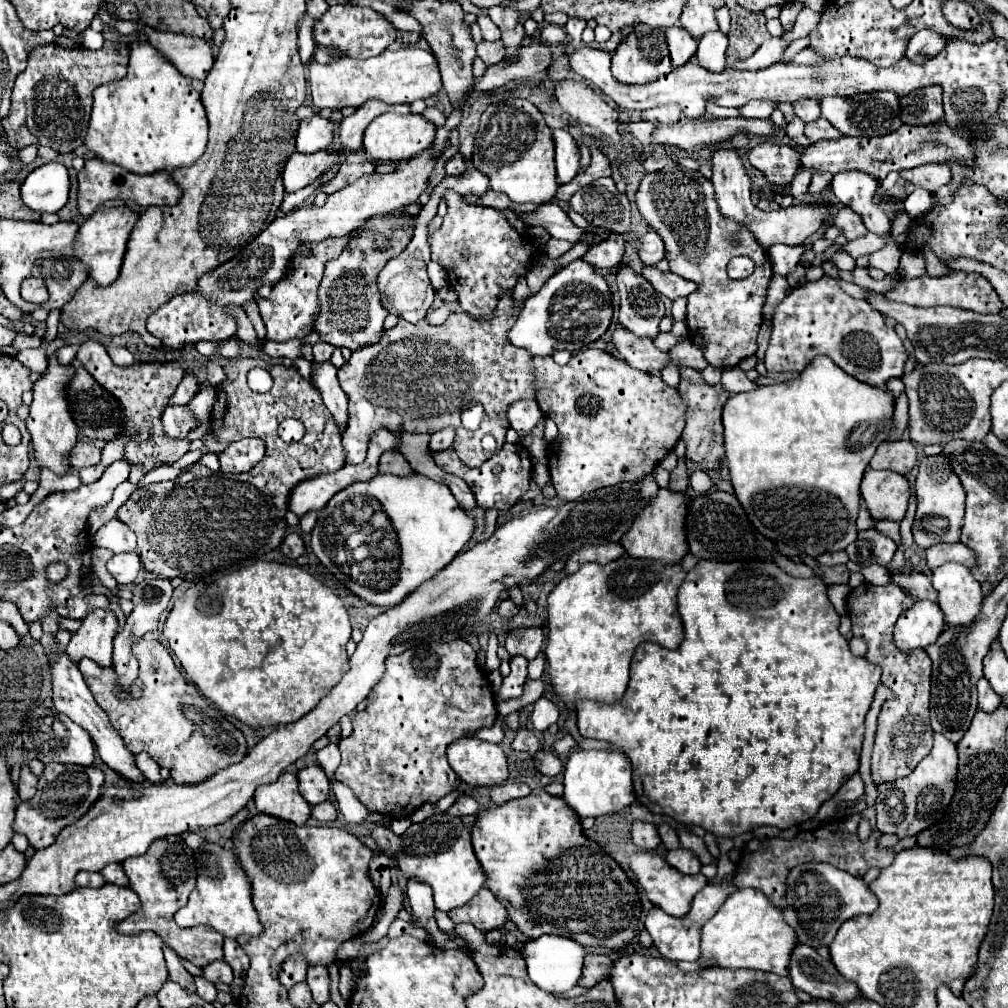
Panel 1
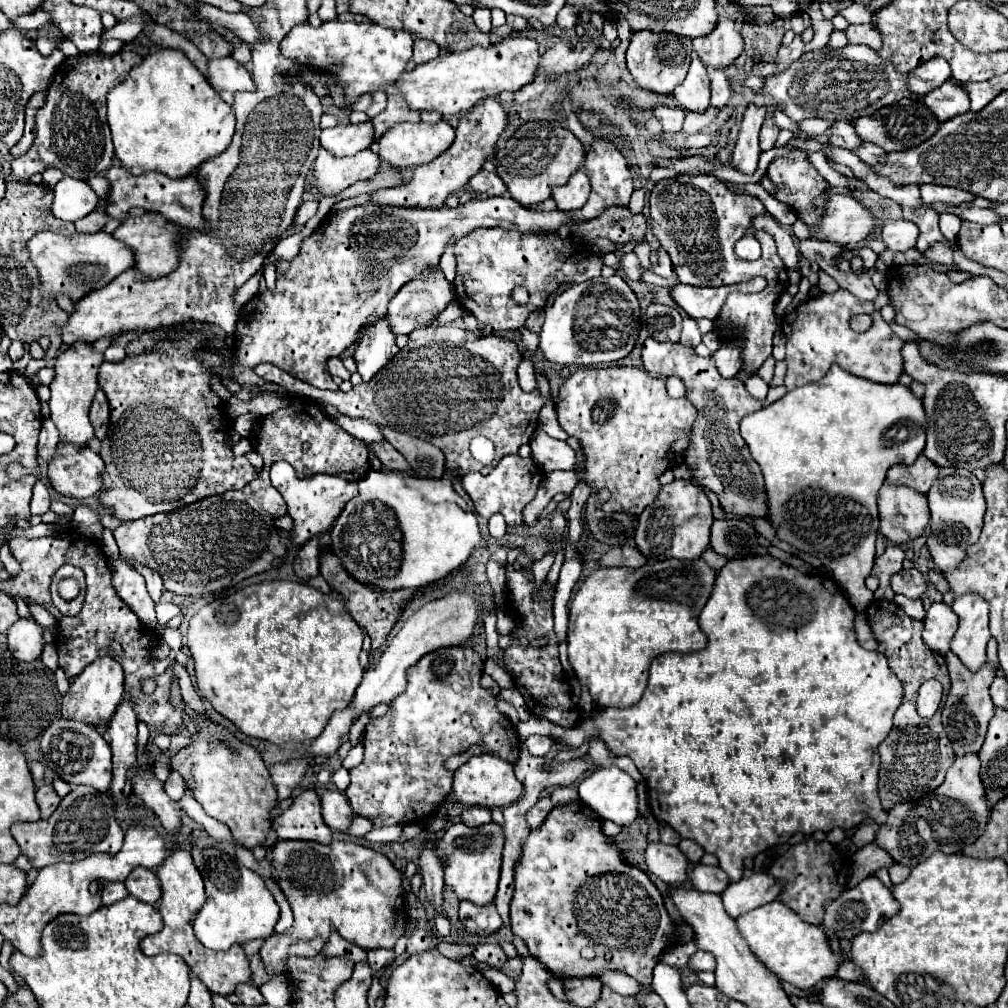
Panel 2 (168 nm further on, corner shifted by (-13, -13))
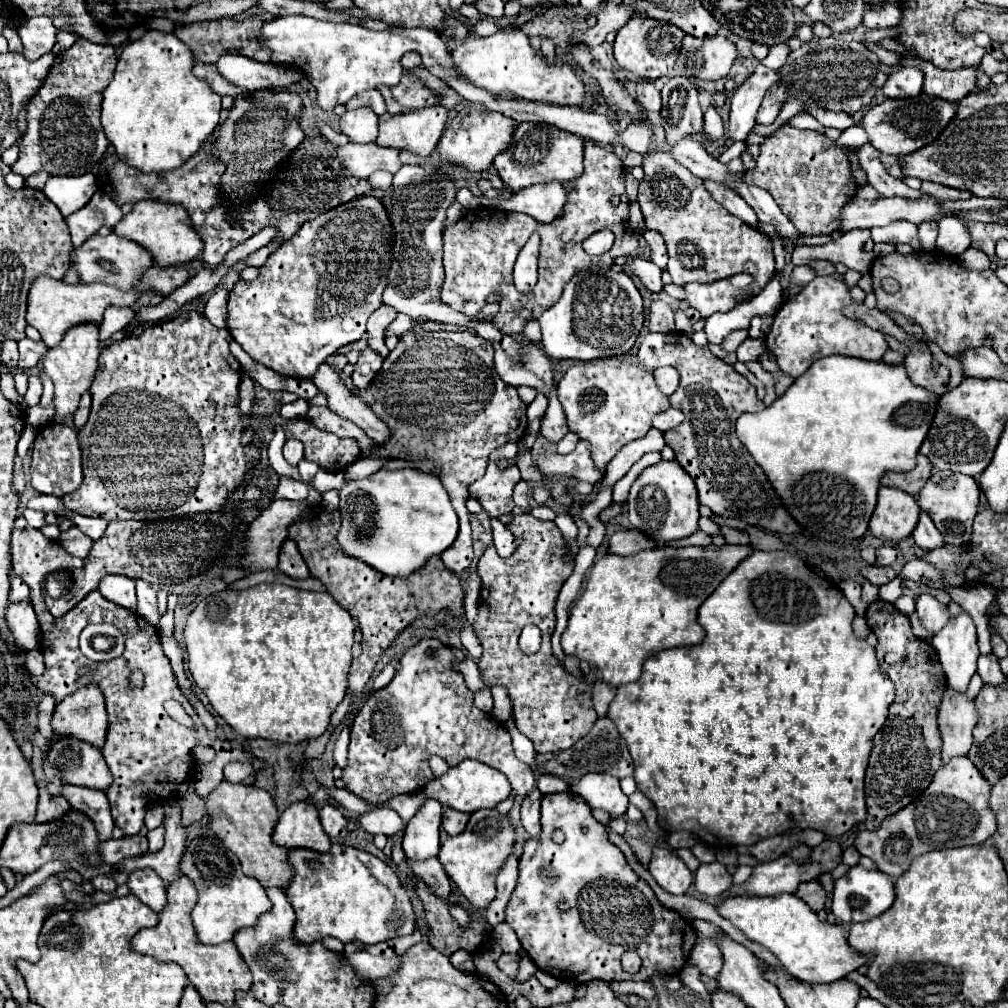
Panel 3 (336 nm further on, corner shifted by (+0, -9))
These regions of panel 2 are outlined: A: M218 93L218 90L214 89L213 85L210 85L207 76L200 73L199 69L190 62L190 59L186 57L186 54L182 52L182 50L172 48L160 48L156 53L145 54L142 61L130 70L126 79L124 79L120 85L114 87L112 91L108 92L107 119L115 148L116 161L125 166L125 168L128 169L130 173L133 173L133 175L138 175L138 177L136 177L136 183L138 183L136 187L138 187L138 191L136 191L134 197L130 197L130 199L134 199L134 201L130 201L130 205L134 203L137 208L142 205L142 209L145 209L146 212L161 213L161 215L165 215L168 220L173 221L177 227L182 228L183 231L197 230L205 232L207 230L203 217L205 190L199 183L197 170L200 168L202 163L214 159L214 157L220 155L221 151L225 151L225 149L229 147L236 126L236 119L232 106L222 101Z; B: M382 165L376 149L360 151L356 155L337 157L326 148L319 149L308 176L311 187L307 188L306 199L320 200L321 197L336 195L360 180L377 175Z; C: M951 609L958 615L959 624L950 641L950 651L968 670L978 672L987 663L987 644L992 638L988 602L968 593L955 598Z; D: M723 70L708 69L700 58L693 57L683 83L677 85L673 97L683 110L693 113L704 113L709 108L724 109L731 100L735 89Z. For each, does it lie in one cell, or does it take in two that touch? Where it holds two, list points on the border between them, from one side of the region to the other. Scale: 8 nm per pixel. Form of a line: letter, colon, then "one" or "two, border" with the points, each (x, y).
A: two, border (196, 172), (194, 171), (178, 178), (171, 178), (157, 170), (141, 172), (138, 175)
B: one
C: one
D: two, border (708, 69), (706, 72), (710, 84), (711, 104)

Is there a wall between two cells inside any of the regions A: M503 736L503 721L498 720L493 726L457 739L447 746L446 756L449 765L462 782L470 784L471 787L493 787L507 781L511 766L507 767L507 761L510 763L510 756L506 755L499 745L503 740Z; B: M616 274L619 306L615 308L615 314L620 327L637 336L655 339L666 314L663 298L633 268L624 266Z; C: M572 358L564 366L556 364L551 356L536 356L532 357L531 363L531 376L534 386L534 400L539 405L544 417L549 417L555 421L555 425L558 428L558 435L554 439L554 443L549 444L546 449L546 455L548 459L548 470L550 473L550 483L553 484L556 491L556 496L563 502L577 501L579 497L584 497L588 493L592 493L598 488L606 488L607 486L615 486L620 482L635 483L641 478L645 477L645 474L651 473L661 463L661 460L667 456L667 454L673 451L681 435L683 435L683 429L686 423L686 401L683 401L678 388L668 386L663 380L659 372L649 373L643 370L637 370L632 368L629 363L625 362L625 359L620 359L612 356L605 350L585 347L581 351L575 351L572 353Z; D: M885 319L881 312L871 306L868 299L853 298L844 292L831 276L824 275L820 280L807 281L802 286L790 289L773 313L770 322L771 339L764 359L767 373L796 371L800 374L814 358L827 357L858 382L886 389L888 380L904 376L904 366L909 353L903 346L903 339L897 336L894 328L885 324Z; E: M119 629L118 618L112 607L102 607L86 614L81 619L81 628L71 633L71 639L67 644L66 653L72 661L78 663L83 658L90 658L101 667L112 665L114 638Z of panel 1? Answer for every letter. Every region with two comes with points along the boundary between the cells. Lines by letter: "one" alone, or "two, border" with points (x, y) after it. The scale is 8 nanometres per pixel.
A: two, border (471, 736), (485, 739), (499, 743)
B: one
C: one
D: one
E: one

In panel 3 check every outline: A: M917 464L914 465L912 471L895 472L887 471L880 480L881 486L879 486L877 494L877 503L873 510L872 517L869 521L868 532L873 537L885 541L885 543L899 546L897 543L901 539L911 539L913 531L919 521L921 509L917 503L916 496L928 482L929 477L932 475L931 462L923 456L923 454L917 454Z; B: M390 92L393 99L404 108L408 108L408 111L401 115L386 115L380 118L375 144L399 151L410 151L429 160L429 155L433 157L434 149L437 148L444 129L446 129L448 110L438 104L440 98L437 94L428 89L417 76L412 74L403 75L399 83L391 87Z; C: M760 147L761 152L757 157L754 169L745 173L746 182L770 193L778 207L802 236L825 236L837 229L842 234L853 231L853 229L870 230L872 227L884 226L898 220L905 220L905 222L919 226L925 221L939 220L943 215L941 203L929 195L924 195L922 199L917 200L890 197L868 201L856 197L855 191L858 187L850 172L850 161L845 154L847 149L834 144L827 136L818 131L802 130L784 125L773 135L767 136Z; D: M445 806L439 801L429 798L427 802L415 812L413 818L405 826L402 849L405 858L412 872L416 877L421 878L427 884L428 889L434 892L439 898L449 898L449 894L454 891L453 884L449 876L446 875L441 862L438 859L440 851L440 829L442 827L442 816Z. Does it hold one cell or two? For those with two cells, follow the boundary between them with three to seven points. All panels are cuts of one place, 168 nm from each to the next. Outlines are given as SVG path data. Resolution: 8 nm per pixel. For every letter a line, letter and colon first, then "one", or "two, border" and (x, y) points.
A: two, border (881, 486), (895, 486), (915, 496)
B: two, border (437, 104), (417, 107), (408, 111)
C: two, border (854, 196), (839, 210), (838, 228)
D: two, border (437, 858), (429, 857), (424, 860), (406, 859)

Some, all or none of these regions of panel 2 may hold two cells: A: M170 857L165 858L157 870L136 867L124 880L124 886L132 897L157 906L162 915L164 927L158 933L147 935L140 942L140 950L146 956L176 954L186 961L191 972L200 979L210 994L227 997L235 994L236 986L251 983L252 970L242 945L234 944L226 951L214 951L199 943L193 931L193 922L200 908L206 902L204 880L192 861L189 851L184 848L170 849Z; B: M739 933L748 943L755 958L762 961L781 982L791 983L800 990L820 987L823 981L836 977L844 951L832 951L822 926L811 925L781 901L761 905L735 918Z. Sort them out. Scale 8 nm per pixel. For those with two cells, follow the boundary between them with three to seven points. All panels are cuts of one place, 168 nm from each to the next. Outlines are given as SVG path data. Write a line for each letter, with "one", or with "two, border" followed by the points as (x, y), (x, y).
A: two, border (156, 870), (155, 873), (159, 879), (161, 890), (161, 896), (157, 905)
B: one

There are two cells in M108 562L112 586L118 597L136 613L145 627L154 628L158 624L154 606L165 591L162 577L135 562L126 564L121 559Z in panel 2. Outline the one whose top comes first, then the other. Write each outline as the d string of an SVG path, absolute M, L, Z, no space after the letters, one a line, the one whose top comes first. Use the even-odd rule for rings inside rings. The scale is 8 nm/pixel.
M121 559L109 560L112 586L118 597L136 613L142 624L147 628L154 628L156 620L154 600L148 594L147 585L142 575L132 564L126 564Z
M133 562L132 566L140 573L140 575L142 575L142 578L144 578L148 594L150 595L150 598L154 600L154 604L158 604L162 592L165 591L162 577L153 569L142 566L141 564Z

